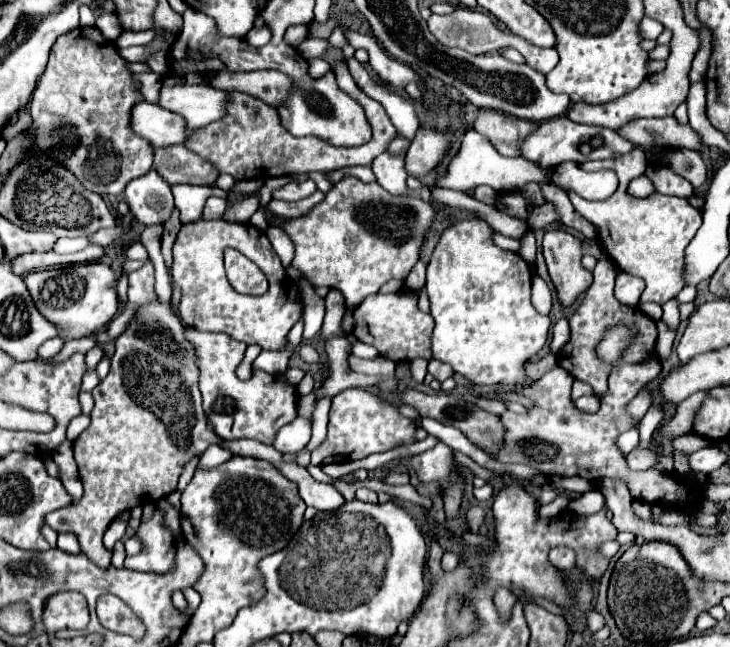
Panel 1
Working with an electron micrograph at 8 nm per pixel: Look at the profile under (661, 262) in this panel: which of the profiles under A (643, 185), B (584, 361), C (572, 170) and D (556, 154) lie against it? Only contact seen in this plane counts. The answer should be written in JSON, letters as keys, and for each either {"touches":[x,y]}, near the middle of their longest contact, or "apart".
{"A":{"touches":[635,195]},"B":{"touches":[614,264]},"C":{"touches":[585,198]},"D":{"touches":[607,158]}}

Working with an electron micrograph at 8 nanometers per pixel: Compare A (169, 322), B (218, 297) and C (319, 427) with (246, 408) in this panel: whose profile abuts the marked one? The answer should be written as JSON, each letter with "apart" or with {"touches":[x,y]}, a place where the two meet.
{"A":{"touches":[198,383]},"B":{"touches":[217,333]},"C":"apart"}

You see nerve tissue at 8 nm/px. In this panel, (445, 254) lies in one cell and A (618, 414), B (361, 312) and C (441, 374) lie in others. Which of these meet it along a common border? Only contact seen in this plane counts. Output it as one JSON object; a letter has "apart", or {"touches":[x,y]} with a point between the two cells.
{"A":{"touches":[521,386]},"B":{"touches":[431,335]},"C":{"touches":[445,363]}}

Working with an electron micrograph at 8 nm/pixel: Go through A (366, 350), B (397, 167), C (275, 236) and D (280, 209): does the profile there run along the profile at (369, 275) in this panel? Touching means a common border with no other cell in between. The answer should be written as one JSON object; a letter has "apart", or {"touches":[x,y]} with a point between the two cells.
{"A":"apart","B":{"touches":[389,192]},"C":{"touches":[292,240]},"D":{"touches":[309,210]}}

